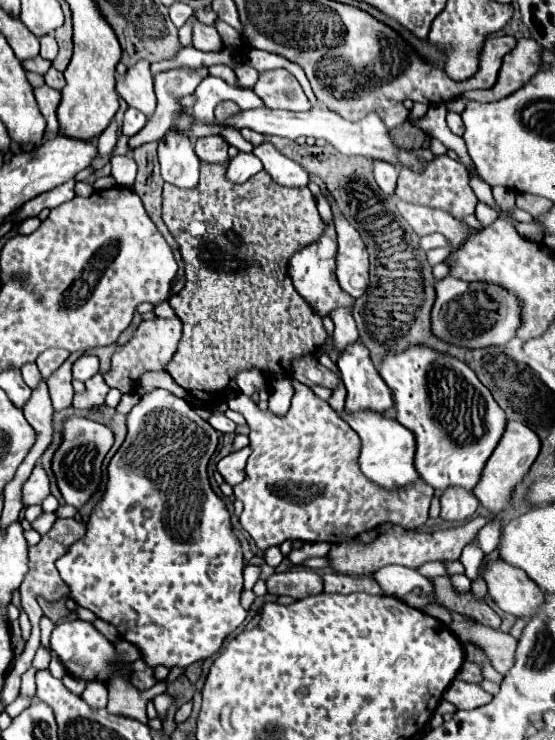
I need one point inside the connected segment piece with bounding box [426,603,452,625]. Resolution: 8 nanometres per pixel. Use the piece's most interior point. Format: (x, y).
(435, 610)

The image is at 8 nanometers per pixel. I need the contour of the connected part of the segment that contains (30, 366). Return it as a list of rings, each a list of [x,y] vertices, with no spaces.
[[[26,363],[26,365],[22,365],[20,371],[22,371],[22,377],[24,377],[26,385],[28,385],[30,389],[36,389],[36,385],[38,385],[38,381],[40,381],[40,371],[38,371],[36,363]]]

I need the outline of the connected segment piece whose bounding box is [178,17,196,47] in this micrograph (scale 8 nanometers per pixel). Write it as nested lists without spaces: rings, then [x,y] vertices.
[[[190,17],[186,21],[186,25],[182,25],[178,29],[178,37],[180,37],[180,47],[186,47],[186,45],[192,45],[192,23],[196,21],[196,17]]]

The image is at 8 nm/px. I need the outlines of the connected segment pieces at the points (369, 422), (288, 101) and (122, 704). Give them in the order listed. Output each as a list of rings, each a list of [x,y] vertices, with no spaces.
[[[340,411],[338,413],[360,437],[360,467],[362,473],[378,483],[380,487],[386,489],[396,489],[396,487],[404,487],[408,483],[414,483],[418,479],[416,467],[414,467],[414,449],[416,449],[416,441],[412,431],[408,431],[404,425],[400,425],[396,419],[386,417],[384,413],[376,413],[376,411],[356,411],[356,413],[348,413],[348,411]]]
[[[272,69],[272,71],[260,73],[254,93],[264,101],[268,109],[286,109],[286,111],[312,109],[300,83],[286,69]]]
[[[172,669],[166,683],[156,683],[156,687],[152,687],[148,691],[142,691],[142,693],[136,687],[128,685],[128,681],[112,681],[112,685],[106,685],[108,687],[108,705],[106,705],[106,709],[110,713],[116,713],[116,715],[132,717],[140,723],[148,723],[146,703],[152,701],[156,695],[164,693],[166,685],[172,679],[176,679],[176,675],[180,675],[180,673],[182,673],[182,669]]]

